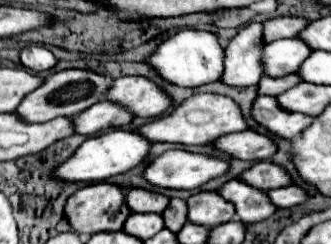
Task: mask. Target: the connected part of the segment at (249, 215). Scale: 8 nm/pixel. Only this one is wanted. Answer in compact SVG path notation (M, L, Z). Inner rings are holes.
M232 179L220 189L222 197L226 201L232 201L236 205L236 217L244 223L258 223L264 221L266 217L272 217L278 207L270 201L268 191L264 189L254 189L242 179Z

